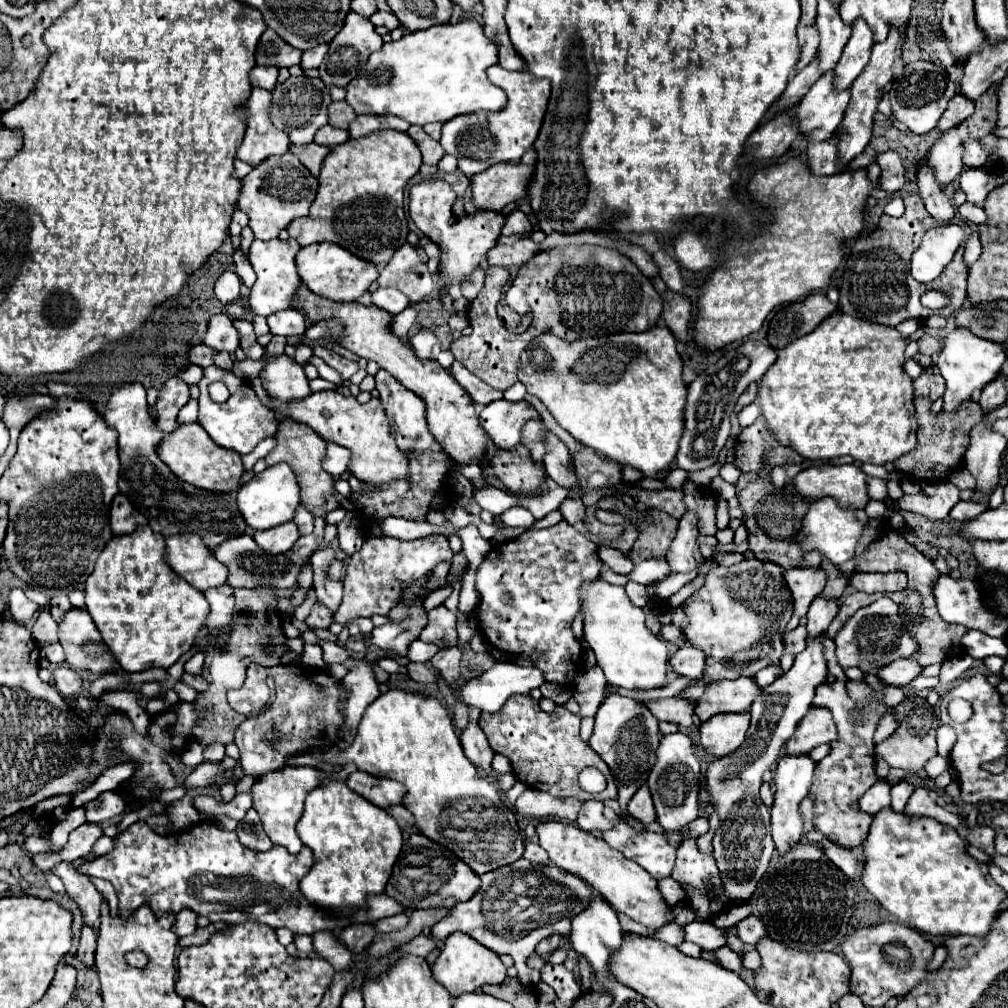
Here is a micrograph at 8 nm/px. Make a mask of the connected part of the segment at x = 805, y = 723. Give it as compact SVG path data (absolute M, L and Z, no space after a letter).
M812 706L808 714L798 722L792 738L786 742L786 754L792 754L792 756L808 754L818 744L836 740L836 736L838 736L836 724L832 720L830 710Z

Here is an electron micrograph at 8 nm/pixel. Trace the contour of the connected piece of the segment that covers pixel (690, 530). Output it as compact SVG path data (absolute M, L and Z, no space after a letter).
M686 482L684 486L686 492L686 506L688 512L680 518L680 526L678 526L678 534L672 540L668 554L666 554L666 562L672 566L674 572L688 572L696 568L696 560L694 560L694 546L696 546L696 538L698 538L698 526L696 526L696 502L694 502L694 492L696 492L696 484L694 482Z

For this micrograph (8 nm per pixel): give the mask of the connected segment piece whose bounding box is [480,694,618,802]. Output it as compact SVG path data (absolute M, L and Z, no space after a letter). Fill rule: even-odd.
M514 694L504 704L504 710L496 714L482 714L480 728L486 732L490 748L510 760L514 774L520 782L526 782L532 790L544 790L556 798L576 800L606 800L616 798L618 790L608 764L580 738L580 714L572 714L562 706L556 706L552 714L540 710L538 702L530 694ZM586 766L596 766L608 780L608 788L600 794L588 794L578 786L578 774Z

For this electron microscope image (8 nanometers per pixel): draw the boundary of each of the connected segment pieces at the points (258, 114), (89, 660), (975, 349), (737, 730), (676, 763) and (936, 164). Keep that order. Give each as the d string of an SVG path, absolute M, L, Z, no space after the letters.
M254 88L252 96L246 102L246 136L238 148L236 158L256 168L264 158L284 154L290 146L288 136L274 128L268 116L268 106L272 102L272 94L268 90Z
M70 608L58 624L58 638L66 652L66 662L74 670L104 674L114 668L114 656L102 642L98 628L84 608Z
M954 328L952 332L948 332L948 336L944 338L940 358L936 360L936 366L940 368L940 374L946 380L944 410L946 412L956 410L964 400L970 398L970 394L976 388L982 388L988 382L992 382L1000 374L1000 368L1002 368L1004 360L1006 360L1004 346L1000 346L1000 344L992 342L992 340L976 338L968 328Z
M716 714L700 726L702 746L714 758L726 756L744 742L748 726L750 714Z
M682 734L662 736L660 746L656 750L656 764L648 774L648 788L658 812L658 822L668 830L684 830L694 818L698 818L698 782L700 782L700 762L694 756L692 740Z
M956 128L942 132L942 136L934 142L928 152L928 168L932 168L938 186L944 190L950 182L954 182L964 170L962 164L962 138Z

